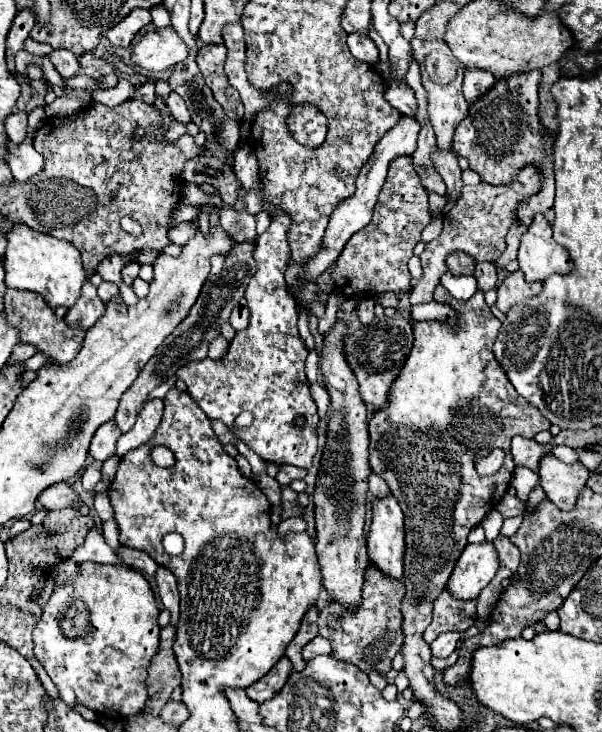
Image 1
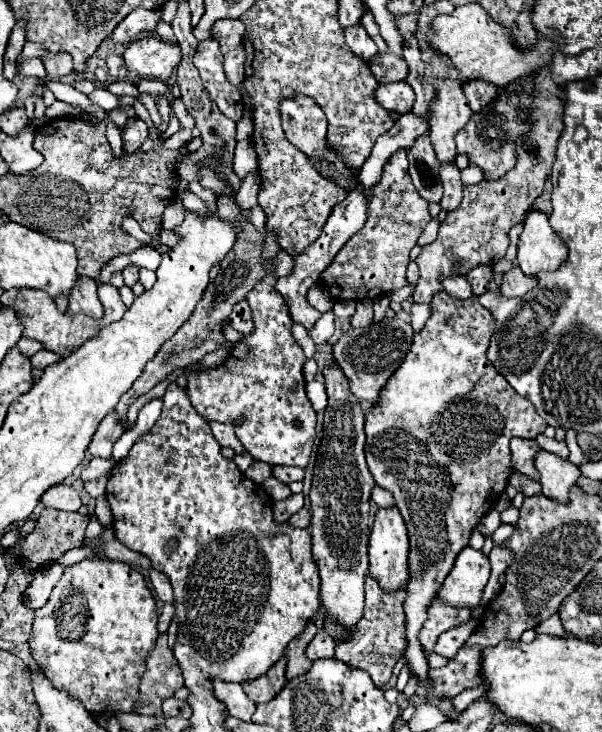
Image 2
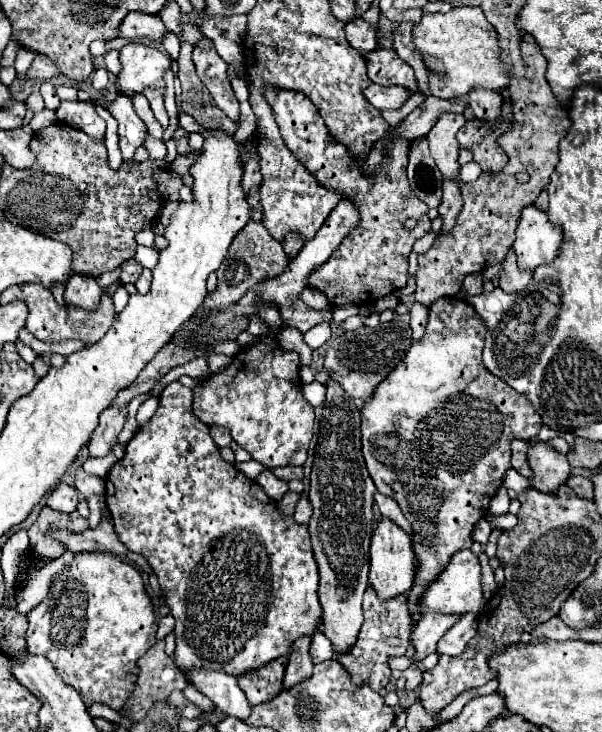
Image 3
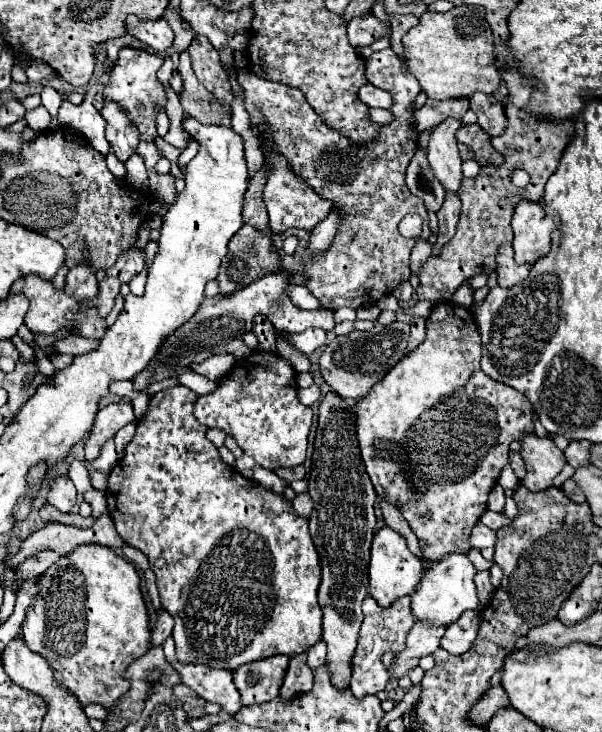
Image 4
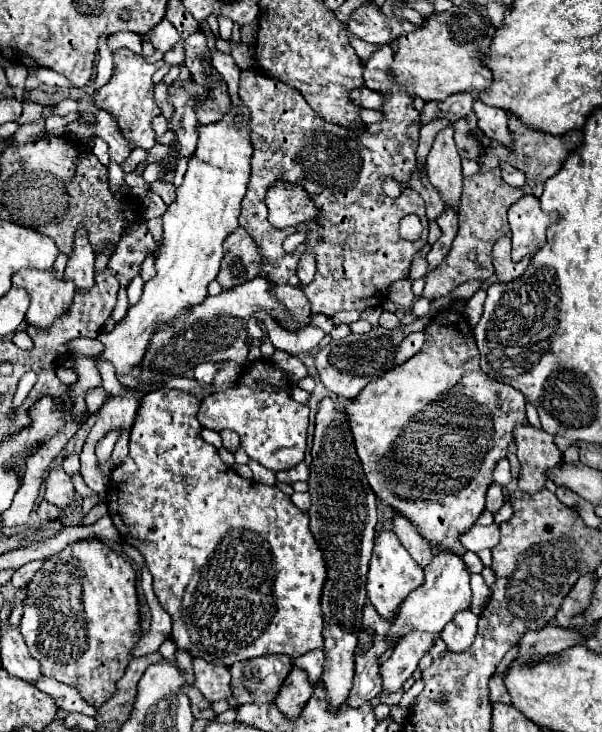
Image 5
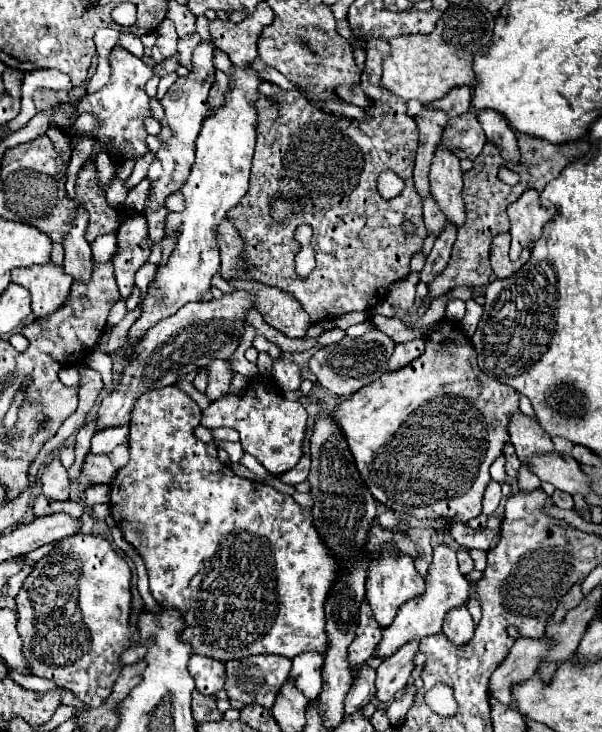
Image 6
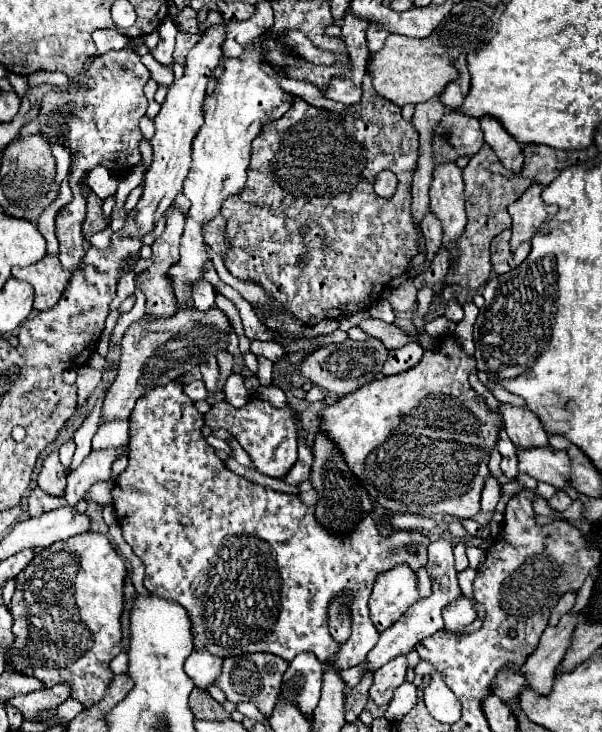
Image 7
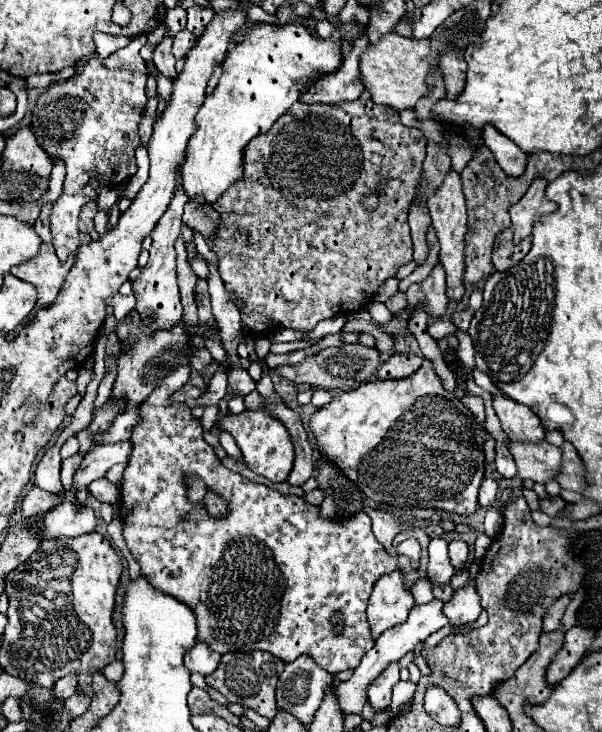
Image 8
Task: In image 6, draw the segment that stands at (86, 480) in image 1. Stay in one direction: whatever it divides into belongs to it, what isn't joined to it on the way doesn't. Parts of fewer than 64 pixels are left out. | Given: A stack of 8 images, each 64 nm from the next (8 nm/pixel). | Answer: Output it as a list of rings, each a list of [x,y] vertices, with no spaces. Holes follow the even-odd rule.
[[[106,428],[104,432],[96,432],[92,438],[92,450],[94,454],[110,454],[118,444],[128,440],[128,428]]]

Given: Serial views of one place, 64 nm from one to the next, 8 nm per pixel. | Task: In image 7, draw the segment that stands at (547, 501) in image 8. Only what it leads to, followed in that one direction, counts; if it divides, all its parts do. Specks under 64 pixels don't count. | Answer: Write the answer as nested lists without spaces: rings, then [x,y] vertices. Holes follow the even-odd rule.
[[[558,490],[550,500],[548,500],[548,504],[554,508],[554,510],[558,510],[558,512],[562,512],[562,510],[566,510],[570,504],[572,504],[572,498],[566,494],[566,492],[562,492],[562,490]]]

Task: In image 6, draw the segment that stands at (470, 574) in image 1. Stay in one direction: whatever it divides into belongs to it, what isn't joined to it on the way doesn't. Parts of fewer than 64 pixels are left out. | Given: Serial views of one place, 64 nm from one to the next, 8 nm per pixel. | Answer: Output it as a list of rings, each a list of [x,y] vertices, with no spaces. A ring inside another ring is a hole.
[[[438,546],[434,548],[432,554],[432,562],[426,574],[426,590],[424,594],[404,602],[398,610],[398,616],[394,618],[394,622],[384,628],[382,632],[382,640],[376,648],[376,656],[380,658],[388,658],[390,654],[394,654],[402,644],[406,644],[408,640],[414,638],[424,638],[430,634],[438,634],[442,630],[444,618],[452,608],[460,608],[468,602],[468,594],[470,594],[470,584],[466,580],[464,574],[460,574],[458,570],[458,558],[454,550],[448,550],[448,546]]]

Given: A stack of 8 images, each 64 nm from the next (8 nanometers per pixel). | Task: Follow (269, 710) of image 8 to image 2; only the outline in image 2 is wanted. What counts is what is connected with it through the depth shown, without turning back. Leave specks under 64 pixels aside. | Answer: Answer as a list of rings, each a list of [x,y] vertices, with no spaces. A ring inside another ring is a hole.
[[[280,658],[272,670],[268,670],[264,676],[244,684],[244,692],[248,698],[256,704],[272,700],[286,684],[286,658]]]

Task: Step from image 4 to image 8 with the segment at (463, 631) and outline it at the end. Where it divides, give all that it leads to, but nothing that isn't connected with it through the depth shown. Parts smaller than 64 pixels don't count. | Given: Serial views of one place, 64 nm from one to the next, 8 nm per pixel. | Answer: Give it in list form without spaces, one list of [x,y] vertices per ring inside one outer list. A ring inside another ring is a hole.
[[[470,566],[470,574],[472,580],[466,588],[460,588],[454,592],[454,596],[448,600],[448,604],[444,604],[444,614],[450,622],[450,626],[462,626],[462,624],[470,624],[476,622],[476,618],[480,616],[480,598],[476,596],[474,590],[474,576],[478,572],[480,566]]]

